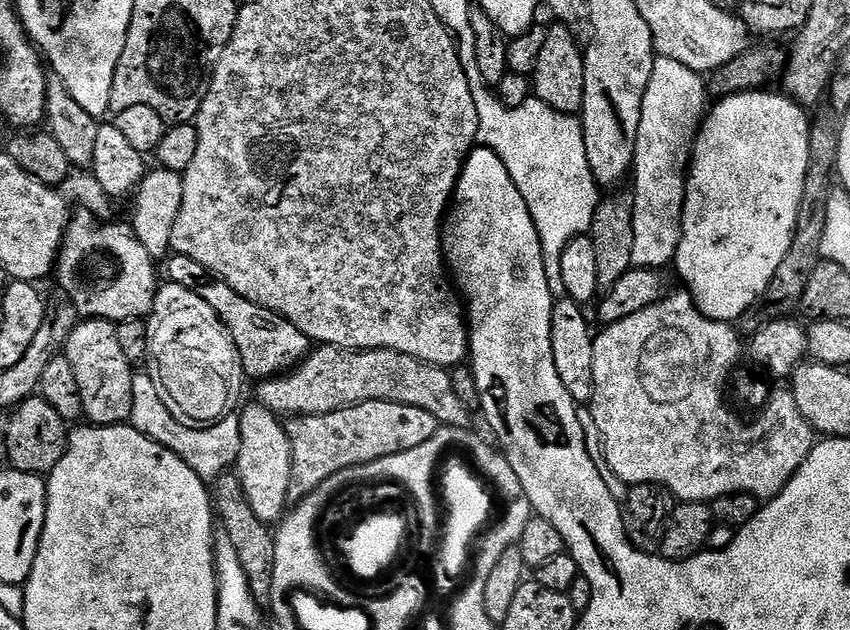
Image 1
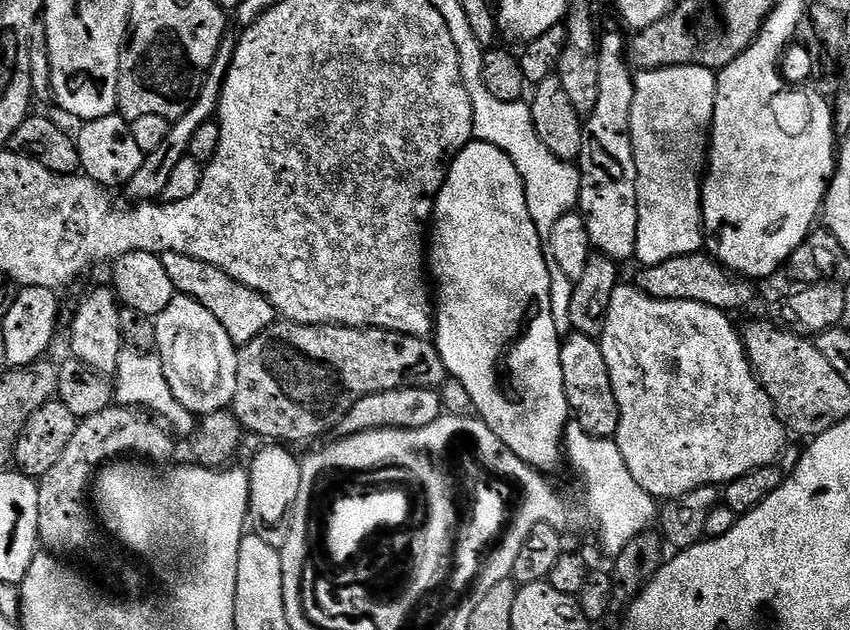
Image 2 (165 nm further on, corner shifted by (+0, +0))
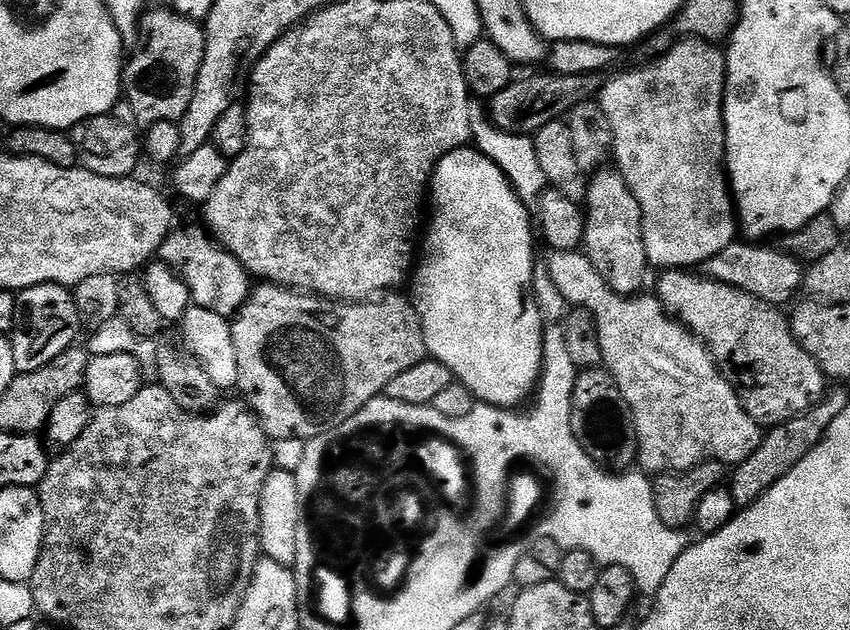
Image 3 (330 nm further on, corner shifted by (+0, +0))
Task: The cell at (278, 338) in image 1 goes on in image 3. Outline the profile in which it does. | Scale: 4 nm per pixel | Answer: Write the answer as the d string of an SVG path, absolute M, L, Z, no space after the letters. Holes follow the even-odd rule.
M174 230L162 242L158 253L159 263L170 266L175 276L181 276L192 295L192 304L202 310L210 310L219 316L235 317L240 307L248 301L250 277L248 271L210 238L207 231L180 232Z

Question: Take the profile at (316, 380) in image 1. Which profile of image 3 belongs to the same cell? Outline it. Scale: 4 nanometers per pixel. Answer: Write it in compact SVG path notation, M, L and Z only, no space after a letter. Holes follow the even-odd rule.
M267 282L257 283L255 287L249 291L248 301L246 301L246 303L240 307L239 312L236 313L234 319L231 321L232 337L234 338L234 354L238 358L238 378L236 379L236 382L239 391L244 391L244 393L242 393L243 399L246 401L248 407L251 408L253 412L255 412L256 417L258 417L260 420L260 425L263 426L264 432L267 436L269 436L269 438L271 438L273 441L279 442L279 440L288 440L291 438L291 436L297 436L297 438L300 439L300 442L307 442L314 439L315 436L326 434L331 428L337 428L339 424L345 424L350 417L352 417L354 414L357 414L358 410L362 410L362 408L366 406L366 404L370 402L371 399L381 395L381 393L384 391L384 388L386 386L390 386L390 382L394 382L394 378L398 378L398 374L402 374L404 371L410 370L410 366L418 366L418 362L422 362L424 359L426 359L428 356L428 347L424 341L424 335L422 334L420 315L416 312L416 307L412 305L411 299L409 299L407 295L396 295L400 294L384 294L379 298L369 298L363 302L345 302L342 300L329 300L327 296L314 296L311 292L305 292L303 290L279 288L277 284L269 284ZM298 334L304 334L304 340L300 340L296 344L296 340L292 336L296 336ZM267 344L268 348L264 348L267 346Z

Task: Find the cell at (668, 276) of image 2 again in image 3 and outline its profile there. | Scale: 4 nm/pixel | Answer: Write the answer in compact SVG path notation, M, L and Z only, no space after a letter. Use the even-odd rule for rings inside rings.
M734 242L726 246L726 250L714 254L714 258L702 266L703 275L731 288L741 288L746 294L754 294L754 298L762 298L762 302L777 306L784 306L796 291L801 291L805 269L789 252L779 247L767 248L769 245L764 242L740 243Z

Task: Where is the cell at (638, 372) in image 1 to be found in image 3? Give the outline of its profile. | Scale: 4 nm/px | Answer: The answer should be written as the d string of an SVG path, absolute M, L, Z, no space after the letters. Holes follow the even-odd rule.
M553 251L546 265L546 271L553 279L554 286L572 308L585 308L596 319L596 334L602 348L603 367L614 378L618 390L628 405L630 419L636 434L638 464L648 474L671 474L688 472L707 460L717 460L725 466L746 462L754 450L764 441L765 429L742 406L732 383L725 379L712 353L702 341L689 332L683 324L672 319L665 312L655 295L637 294L619 296L594 270L583 251Z

